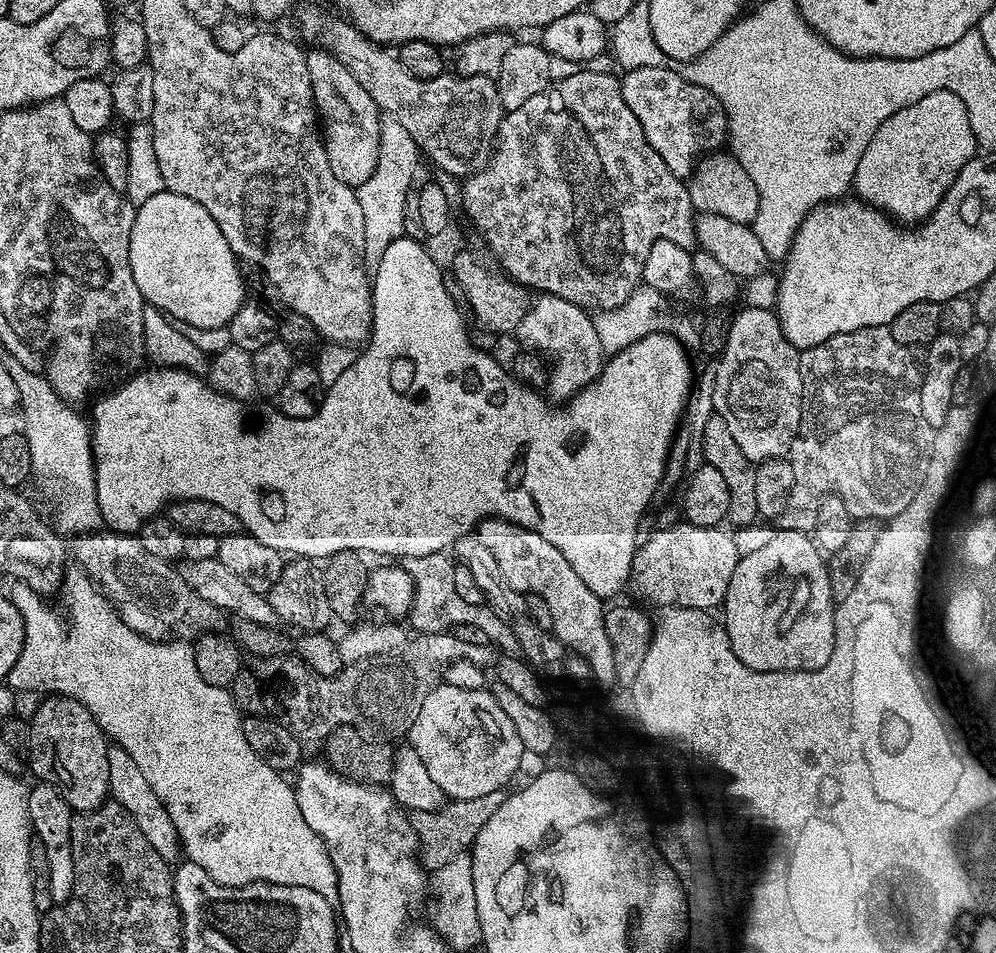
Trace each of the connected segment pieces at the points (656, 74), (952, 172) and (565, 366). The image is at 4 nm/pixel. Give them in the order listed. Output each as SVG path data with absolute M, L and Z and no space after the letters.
M663 63L654 66L627 69L619 77L622 98L626 98L626 106L638 118L638 126L642 126L642 134L646 134L646 142L658 150L658 158L670 166L675 176L687 178L692 175L693 167L698 159L698 153L704 154L709 150L720 150L725 147L728 139L728 119L722 110L722 102L710 94L702 86L694 86L694 82L685 80L675 67L664 68Z
M938 90L898 110L874 130L870 146L858 158L852 188L865 204L887 212L893 221L916 226L931 216L958 178L962 166L977 152L970 114L962 98L956 92Z
M537 295L522 322L518 322L514 336L520 339L521 349L544 358L548 356L552 373L548 376L547 395L552 395L556 402L568 401L574 393L594 382L606 363L606 354L602 342L598 342L592 316L574 302L566 302L557 296Z

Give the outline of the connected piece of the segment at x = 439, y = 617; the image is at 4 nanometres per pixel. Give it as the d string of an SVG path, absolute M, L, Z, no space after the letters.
M447 551L438 554L414 556L407 561L406 567L410 578L414 582L414 602L410 613L410 621L417 629L417 633L442 632L458 626L474 626L484 631L491 645L495 646L505 656L521 655L520 641L516 638L513 625L508 625L494 609L488 608L487 603L470 606L463 598L458 598L458 590L454 590L452 570L453 561L448 561Z

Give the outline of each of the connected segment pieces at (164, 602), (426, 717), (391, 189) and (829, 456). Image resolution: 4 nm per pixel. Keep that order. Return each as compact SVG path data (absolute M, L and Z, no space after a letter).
M93 530L75 537L70 544L70 552L76 555L75 563L92 579L92 583L104 593L112 602L112 607L117 614L140 636L147 640L171 642L183 640L195 642L209 633L216 634L221 631L220 623L226 620L225 613L220 609L210 606L206 598L198 598L194 590L180 576L179 571L169 561L162 558L154 558L149 554L146 546L142 546L139 535L126 532L113 532L111 530Z
M445 682L426 694L426 702L422 702L422 710L418 710L406 740L418 750L418 758L422 758L430 778L434 778L445 797L453 800L507 789L512 775L520 768L520 759L526 756L514 722L506 718L506 710L498 706L491 691L460 690Z
M384 116L380 121L378 166L374 166L374 174L370 174L370 178L356 189L358 206L362 206L362 222L366 222L364 262L369 269L376 269L378 262L382 262L386 246L404 235L404 206L413 191L412 175L419 160L422 160L422 153L414 138L410 138L410 133L398 123L398 118Z
M882 324L863 328L862 330L854 330L853 332L834 334L834 338L826 338L826 342L818 342L818 346L810 346L800 352L802 418L800 419L797 434L800 437L800 468L796 468L794 476L796 496L790 496L790 502L786 506L786 510L778 518L778 524L781 529L811 533L818 514L820 500L829 494L850 498L852 514L857 520L872 519L879 522L887 522L892 517L902 514L902 510L906 510L906 506L910 506L910 502L920 485L920 479L924 476L924 471L928 465L928 459L932 453L932 437L934 435L930 422L926 422L926 418L922 415L922 398L920 397L922 368L919 363L915 364L912 361L911 354L913 353L907 347L899 345L894 340L890 328Z

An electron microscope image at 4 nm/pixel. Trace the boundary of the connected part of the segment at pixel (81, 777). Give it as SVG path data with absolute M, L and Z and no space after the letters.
M59 694L49 695L48 700L44 700L36 708L36 713L30 716L28 726L30 728L30 748L26 759L27 767L32 767L32 772L36 775L37 781L54 786L66 798L73 813L89 812L98 805L109 799L110 793L110 758L108 749L110 741L104 735L104 731L98 726L94 714L82 706L72 696L62 696Z

